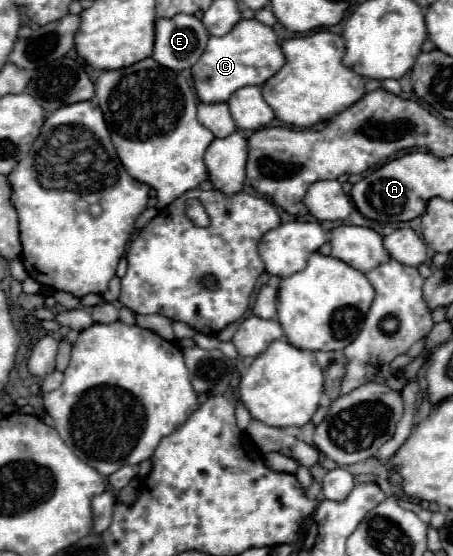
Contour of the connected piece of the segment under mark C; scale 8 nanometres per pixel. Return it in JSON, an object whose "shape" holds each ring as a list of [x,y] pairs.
{"shape":[[[241,20],[233,32],[225,36],[211,36],[205,52],[191,68],[193,86],[201,102],[227,102],[231,94],[243,86],[263,86],[285,64],[281,42],[271,26],[259,20]]]}

